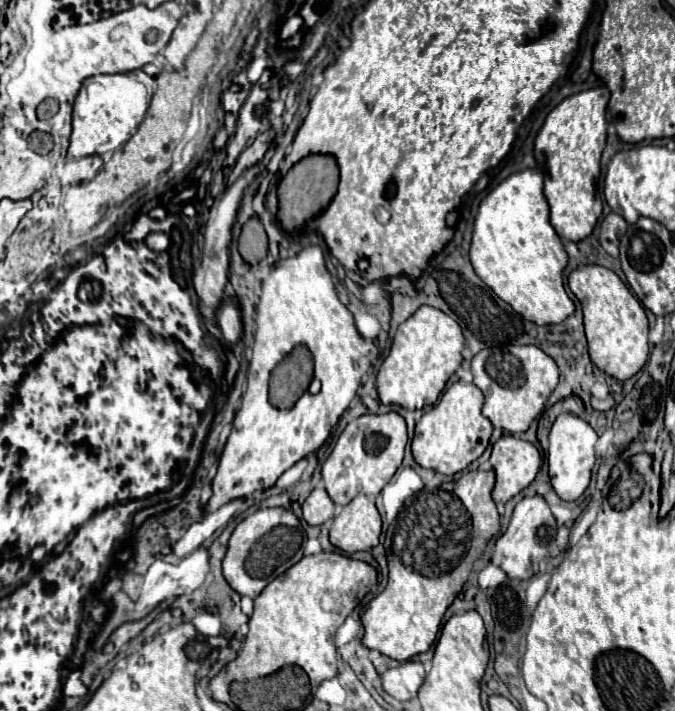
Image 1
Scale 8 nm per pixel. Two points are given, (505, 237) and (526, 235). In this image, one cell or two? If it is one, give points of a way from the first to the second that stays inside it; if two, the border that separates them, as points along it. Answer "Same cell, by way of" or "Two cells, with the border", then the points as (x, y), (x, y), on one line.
Same cell, by way of (515, 235)

